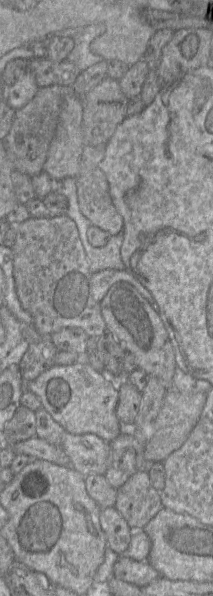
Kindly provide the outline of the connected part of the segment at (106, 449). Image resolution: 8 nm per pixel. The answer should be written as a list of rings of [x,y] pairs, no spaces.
[[[64,432],[60,447],[70,459],[70,466],[83,476],[104,475],[110,463],[110,444],[95,434],[73,435]]]

